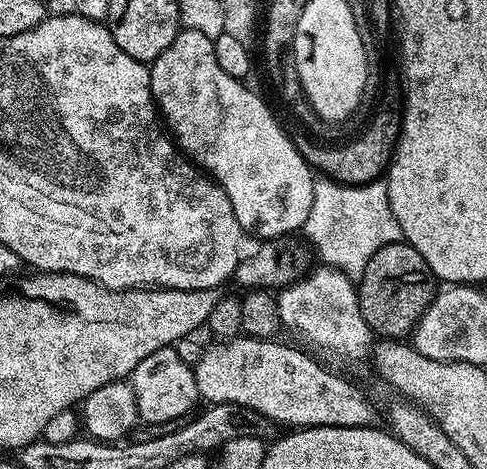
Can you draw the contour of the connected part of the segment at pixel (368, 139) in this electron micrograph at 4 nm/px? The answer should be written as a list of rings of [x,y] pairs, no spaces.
[[[386,113],[386,117],[382,117],[382,121],[377,120],[377,123],[375,125],[370,121],[367,133],[359,132],[354,137],[355,141],[347,145],[314,145],[315,138],[306,131],[295,132],[292,140],[311,170],[317,171],[323,178],[338,181],[342,185],[367,185],[370,181],[379,180],[389,170],[402,131],[402,117],[394,117],[394,113]]]

